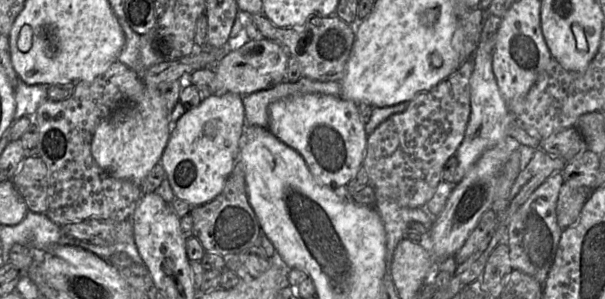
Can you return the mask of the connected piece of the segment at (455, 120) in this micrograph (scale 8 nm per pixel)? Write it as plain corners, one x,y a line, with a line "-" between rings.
474,58
464,61
447,79
427,92
409,101
405,111
383,121
368,137
363,167
370,178
376,195
407,208
423,208
434,195
442,180
446,161
452,157
464,139
471,113
470,79
474,71

